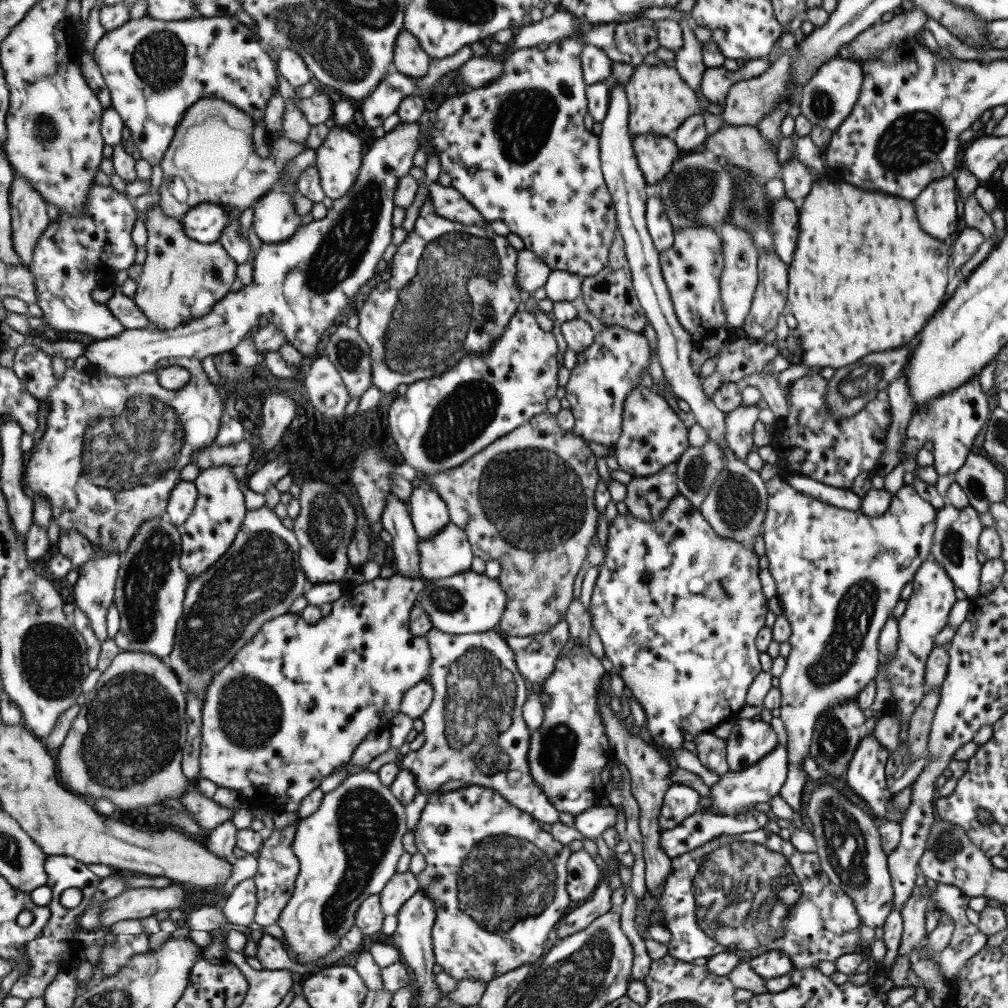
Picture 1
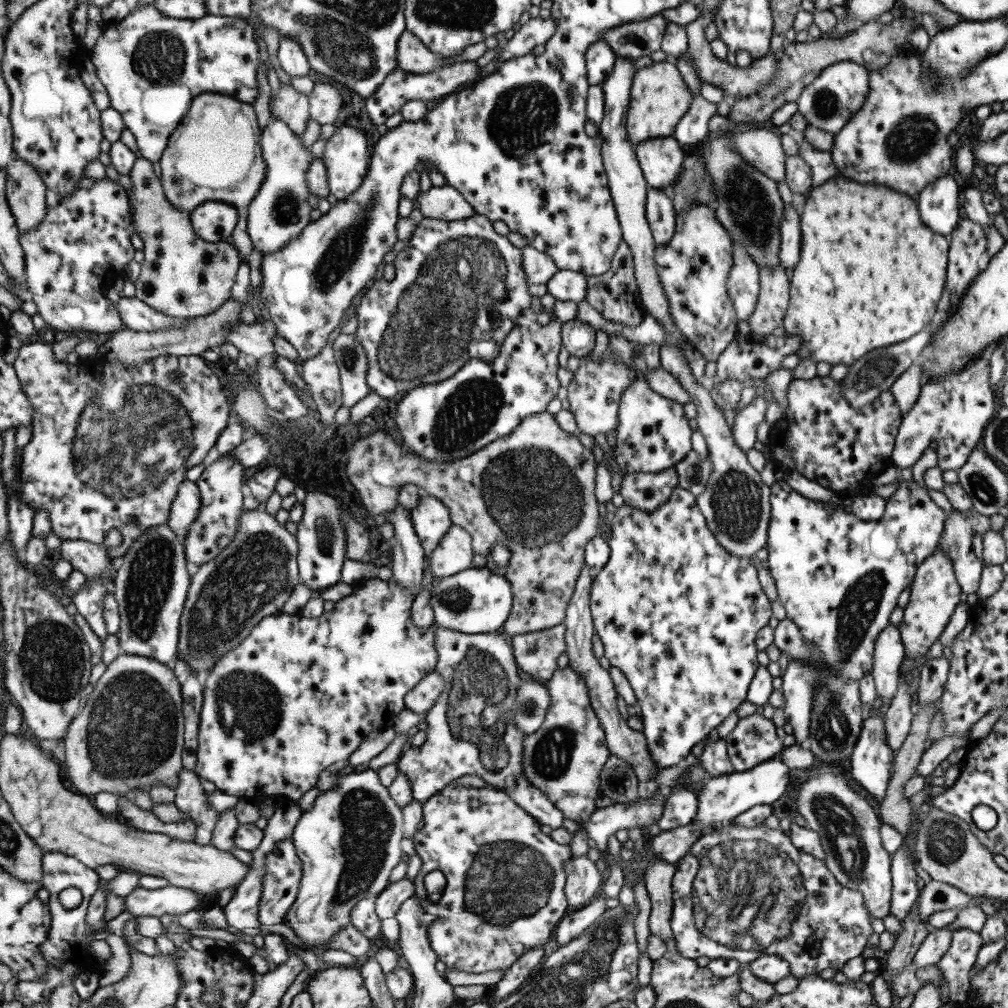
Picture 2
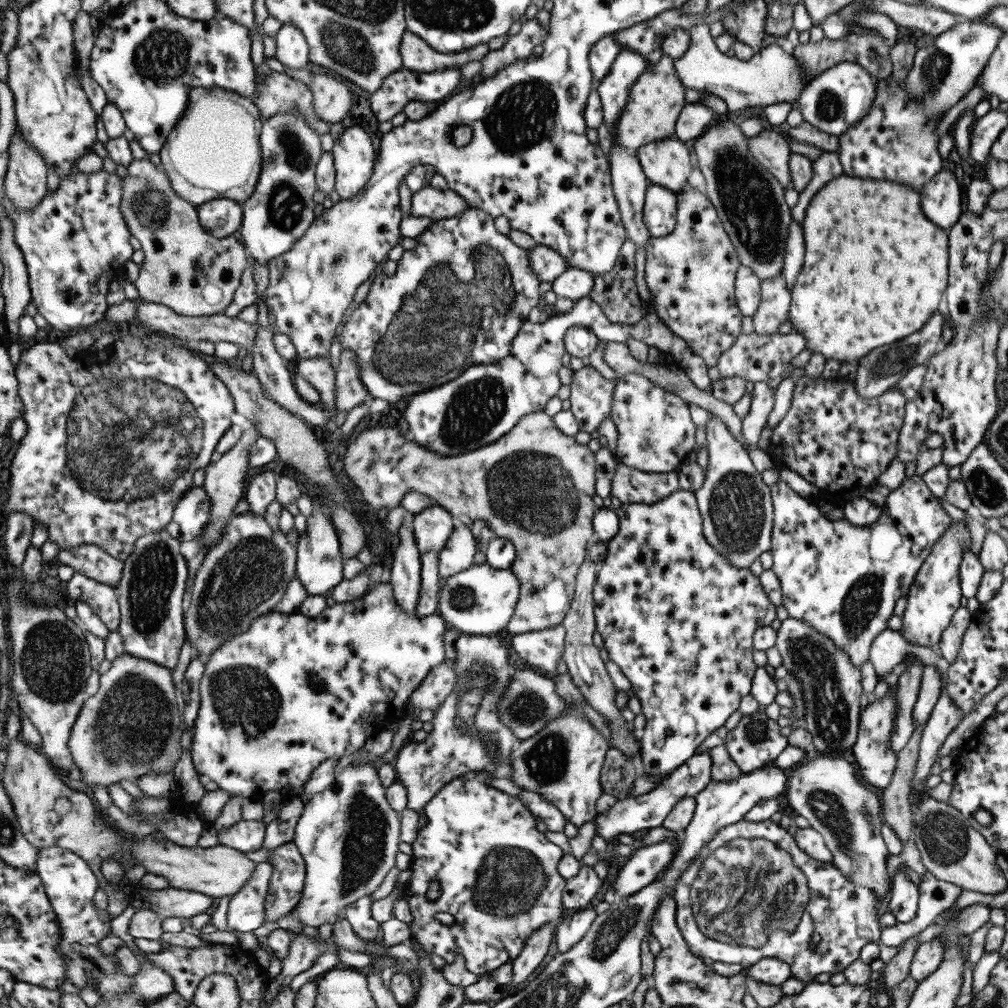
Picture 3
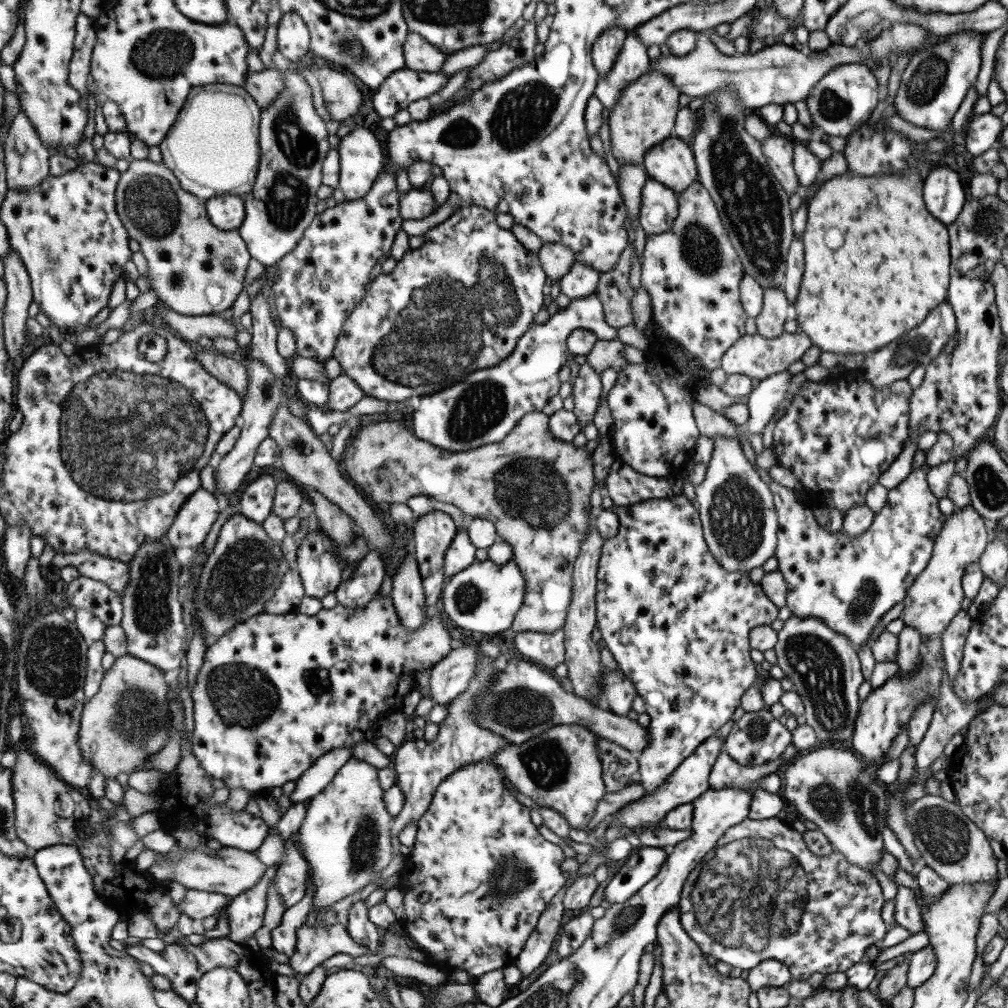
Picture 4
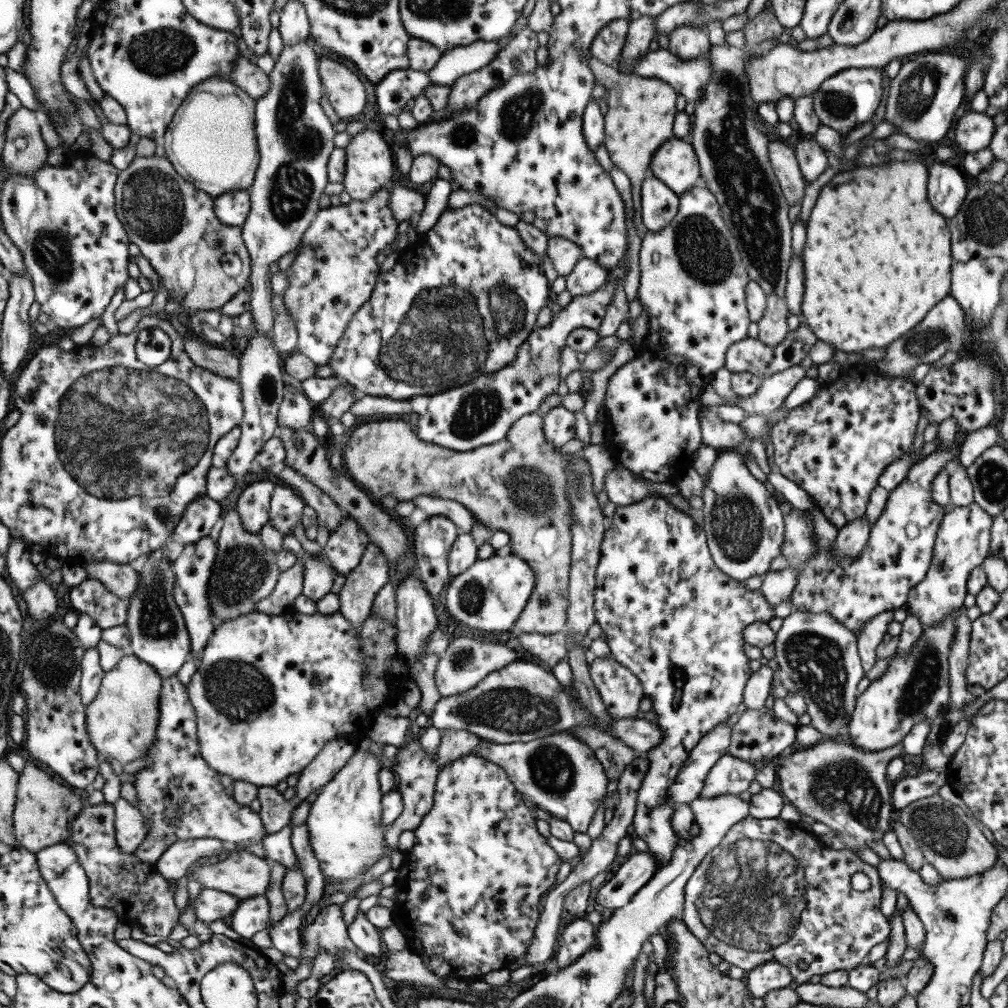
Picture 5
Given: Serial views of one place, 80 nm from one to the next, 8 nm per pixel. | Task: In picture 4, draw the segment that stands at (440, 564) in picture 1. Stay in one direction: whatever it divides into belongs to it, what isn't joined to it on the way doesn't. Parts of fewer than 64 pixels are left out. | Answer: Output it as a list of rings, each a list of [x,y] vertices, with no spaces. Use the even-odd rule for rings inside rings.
[[[468,527],[461,528],[445,556],[445,575],[451,578],[476,563],[477,547],[471,541]]]

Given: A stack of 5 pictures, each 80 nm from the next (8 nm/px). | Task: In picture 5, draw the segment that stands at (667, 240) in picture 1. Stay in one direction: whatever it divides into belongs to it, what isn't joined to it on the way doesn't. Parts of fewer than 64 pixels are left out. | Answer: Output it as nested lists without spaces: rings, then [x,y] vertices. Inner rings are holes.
[[[651,175],[642,182],[639,200],[639,218],[647,231],[666,229],[677,214],[678,196]]]

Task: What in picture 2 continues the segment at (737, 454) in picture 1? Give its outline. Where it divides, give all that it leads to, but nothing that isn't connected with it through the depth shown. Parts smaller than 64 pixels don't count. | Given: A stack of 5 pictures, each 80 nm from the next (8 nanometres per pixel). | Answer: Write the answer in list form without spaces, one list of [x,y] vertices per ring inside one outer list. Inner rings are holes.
[[[754,397],[746,406],[734,414],[734,423],[730,426],[731,436],[735,444],[747,452],[755,444],[755,429],[763,420],[765,408],[769,402],[763,397]]]

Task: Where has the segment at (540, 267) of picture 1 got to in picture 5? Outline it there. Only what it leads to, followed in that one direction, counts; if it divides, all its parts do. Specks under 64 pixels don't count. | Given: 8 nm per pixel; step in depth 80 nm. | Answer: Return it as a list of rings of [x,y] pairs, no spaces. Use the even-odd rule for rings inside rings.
[[[564,236],[548,238],[546,254],[552,261],[558,276],[566,277],[577,263],[585,257],[582,248],[576,242],[567,240]]]

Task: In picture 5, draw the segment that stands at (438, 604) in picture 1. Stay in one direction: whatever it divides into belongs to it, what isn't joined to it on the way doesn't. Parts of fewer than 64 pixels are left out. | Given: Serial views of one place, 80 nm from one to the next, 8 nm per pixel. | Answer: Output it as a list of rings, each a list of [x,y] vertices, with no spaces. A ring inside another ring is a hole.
[[[510,553],[507,556],[494,554],[488,559],[478,559],[473,567],[461,575],[453,576],[446,588],[447,607],[453,617],[471,628],[488,631],[512,631],[528,607],[537,584],[535,571],[527,560]]]

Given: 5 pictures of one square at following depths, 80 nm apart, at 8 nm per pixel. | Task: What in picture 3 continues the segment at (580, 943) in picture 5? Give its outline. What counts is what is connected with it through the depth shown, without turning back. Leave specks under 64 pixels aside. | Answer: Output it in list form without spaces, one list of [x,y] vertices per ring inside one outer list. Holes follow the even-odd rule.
[[[591,906],[576,910],[570,917],[562,919],[556,928],[556,946],[559,952],[566,953],[573,949],[588,934],[597,917],[597,910]]]

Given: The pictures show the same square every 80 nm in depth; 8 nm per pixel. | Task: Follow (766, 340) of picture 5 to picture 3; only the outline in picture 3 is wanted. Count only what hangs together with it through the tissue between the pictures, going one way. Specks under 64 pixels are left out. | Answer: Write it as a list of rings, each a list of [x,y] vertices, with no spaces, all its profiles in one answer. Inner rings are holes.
[[[781,274],[760,280],[760,299],[751,317],[753,333],[771,336],[788,318],[790,292]]]

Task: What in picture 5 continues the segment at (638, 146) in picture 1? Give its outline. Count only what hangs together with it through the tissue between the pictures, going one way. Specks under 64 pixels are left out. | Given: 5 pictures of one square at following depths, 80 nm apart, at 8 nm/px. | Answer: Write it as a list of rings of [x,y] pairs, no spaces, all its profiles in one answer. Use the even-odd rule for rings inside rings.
[[[672,136],[659,146],[648,164],[649,175],[660,180],[677,196],[687,192],[700,177],[691,144]]]

